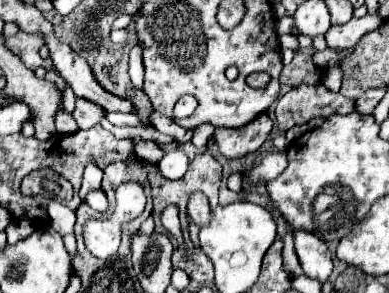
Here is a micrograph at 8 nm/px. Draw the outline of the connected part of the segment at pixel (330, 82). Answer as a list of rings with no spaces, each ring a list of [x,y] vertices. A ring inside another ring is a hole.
[[[336,64],[327,70],[323,85],[333,92],[338,92],[341,88],[342,76],[342,70],[339,69],[339,65]]]

